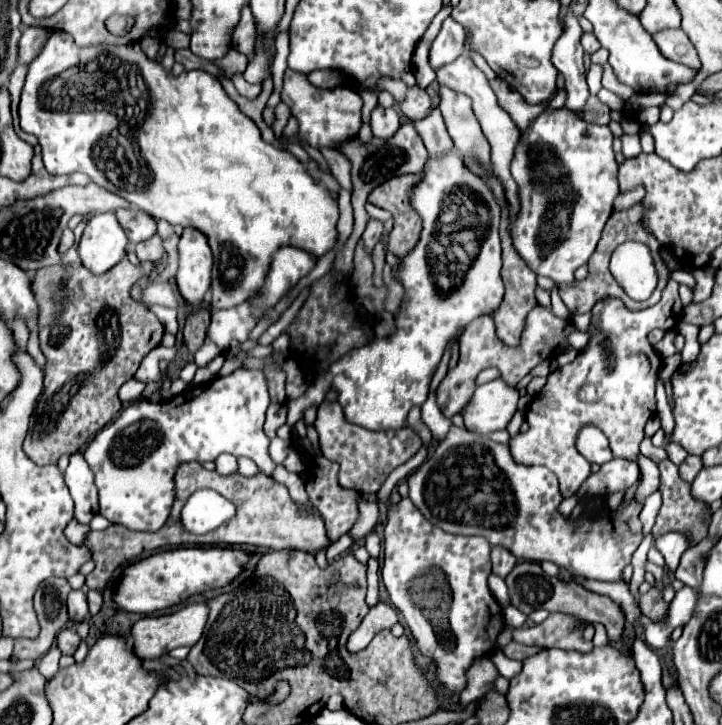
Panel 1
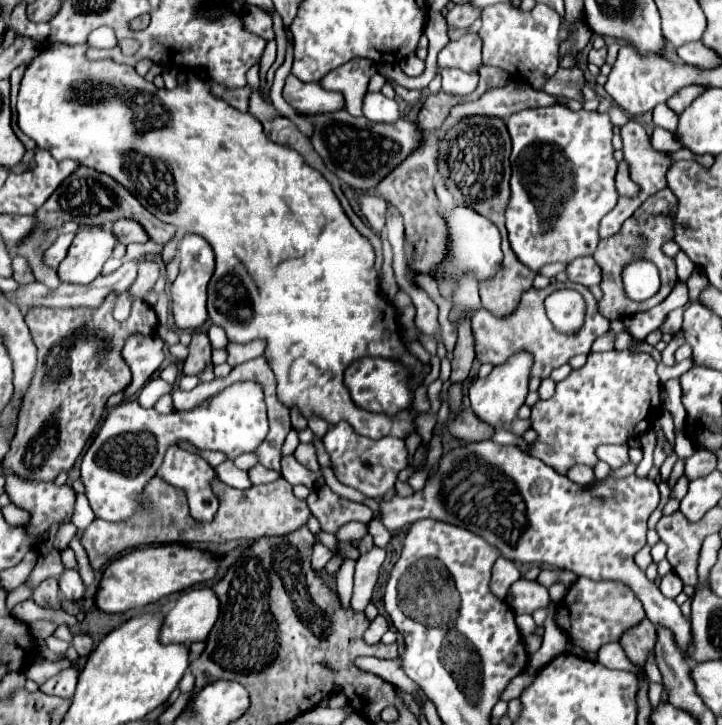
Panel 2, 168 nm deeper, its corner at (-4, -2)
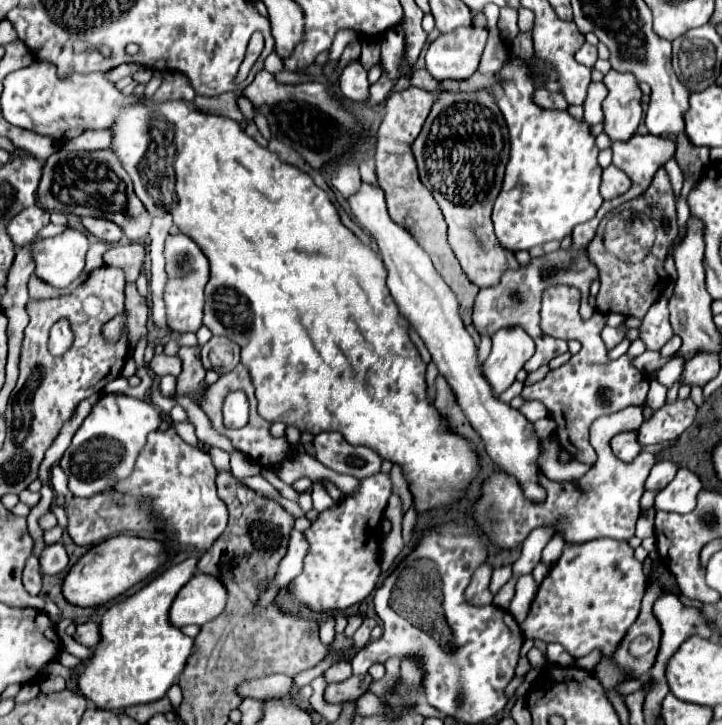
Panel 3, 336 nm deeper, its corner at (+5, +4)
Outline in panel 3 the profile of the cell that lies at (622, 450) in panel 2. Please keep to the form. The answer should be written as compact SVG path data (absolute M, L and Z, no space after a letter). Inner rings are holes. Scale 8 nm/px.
M621 432L621 434L613 436L611 450L619 460L631 462L641 452L641 446L639 446L639 442L635 442L635 432Z

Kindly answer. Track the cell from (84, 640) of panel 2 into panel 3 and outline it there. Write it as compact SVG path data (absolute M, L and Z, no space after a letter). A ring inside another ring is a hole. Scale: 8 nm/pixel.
M95 622L79 624L77 630L75 630L75 634L73 634L73 638L75 638L79 644L83 644L83 646L93 648L93 646L99 644L99 626L97 626Z

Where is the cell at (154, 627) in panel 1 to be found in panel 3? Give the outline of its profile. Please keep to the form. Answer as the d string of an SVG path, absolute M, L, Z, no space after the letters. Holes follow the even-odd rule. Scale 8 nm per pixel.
M195 574L177 594L169 610L169 622L175 628L189 624L203 626L221 614L227 600L225 586L215 576Z

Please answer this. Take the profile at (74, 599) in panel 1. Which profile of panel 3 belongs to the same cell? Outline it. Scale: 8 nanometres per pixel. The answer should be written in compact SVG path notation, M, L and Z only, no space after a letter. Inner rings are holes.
M53 544L53 546L45 546L43 554L41 554L41 572L43 574L49 574L49 576L57 576L61 574L67 564L69 564L69 556L63 548L63 544Z

